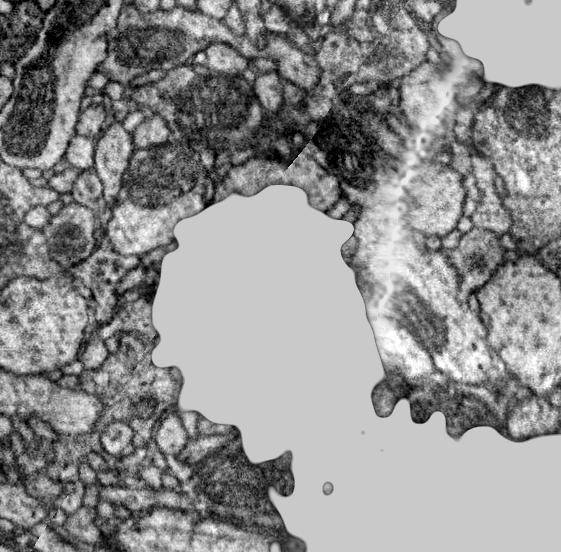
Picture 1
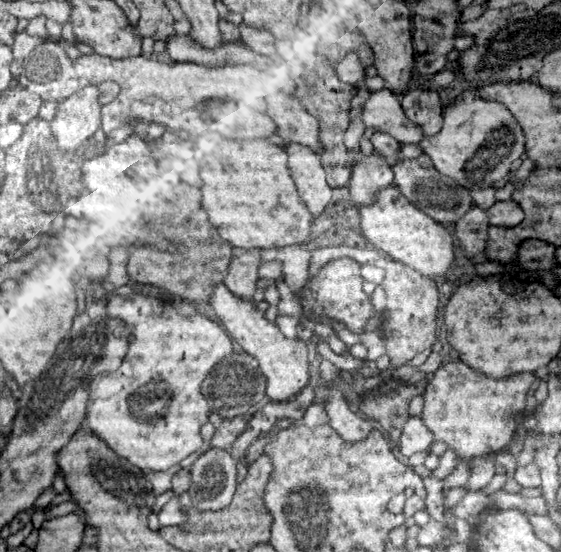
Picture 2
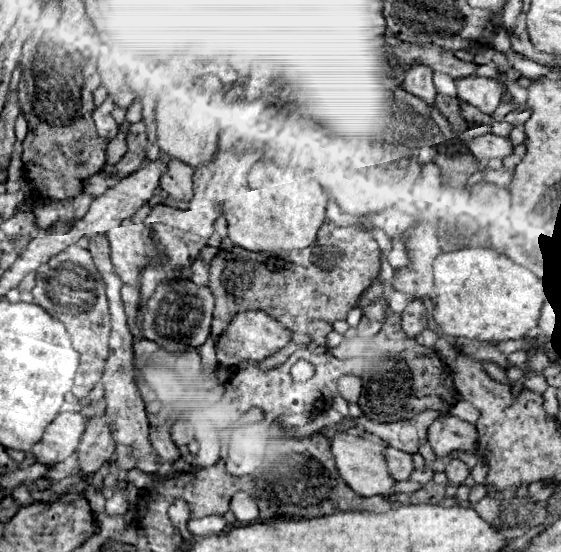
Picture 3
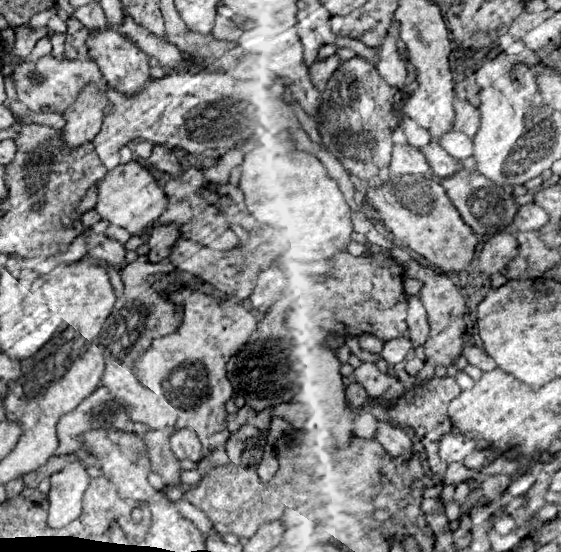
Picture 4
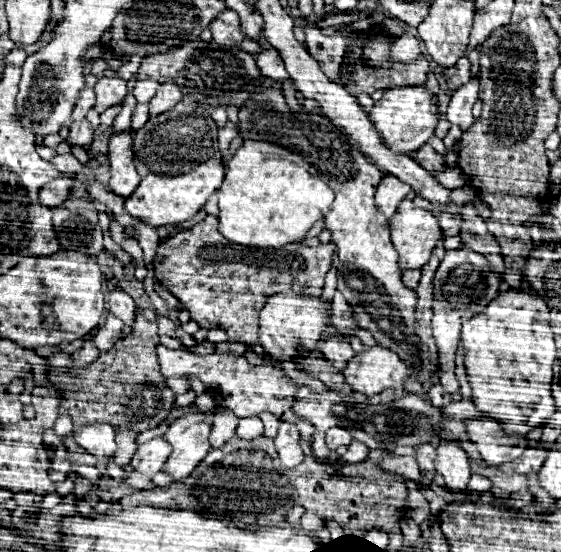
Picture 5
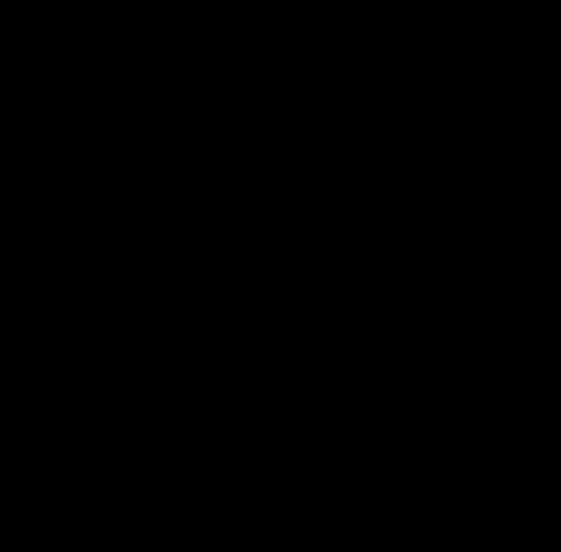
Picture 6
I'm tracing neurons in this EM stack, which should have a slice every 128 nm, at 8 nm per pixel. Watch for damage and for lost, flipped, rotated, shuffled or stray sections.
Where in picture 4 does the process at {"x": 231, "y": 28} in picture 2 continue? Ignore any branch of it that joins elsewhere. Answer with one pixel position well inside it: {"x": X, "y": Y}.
{"x": 223, "y": 30}

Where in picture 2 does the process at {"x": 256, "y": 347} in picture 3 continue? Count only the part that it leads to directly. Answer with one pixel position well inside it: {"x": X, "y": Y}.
{"x": 199, "y": 259}

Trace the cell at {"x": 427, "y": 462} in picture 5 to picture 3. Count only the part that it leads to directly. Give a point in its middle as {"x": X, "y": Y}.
{"x": 125, "y": 411}

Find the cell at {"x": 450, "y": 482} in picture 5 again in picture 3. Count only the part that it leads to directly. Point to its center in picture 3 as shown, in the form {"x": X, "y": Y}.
{"x": 95, "y": 450}

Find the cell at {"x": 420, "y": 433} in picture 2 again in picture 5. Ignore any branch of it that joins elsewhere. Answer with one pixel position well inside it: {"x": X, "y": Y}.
{"x": 100, "y": 440}

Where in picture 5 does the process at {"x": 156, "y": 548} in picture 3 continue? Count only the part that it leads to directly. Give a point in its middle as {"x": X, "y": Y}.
{"x": 244, "y": 482}

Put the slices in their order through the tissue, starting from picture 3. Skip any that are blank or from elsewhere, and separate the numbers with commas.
3, 5, 1, 4, 2

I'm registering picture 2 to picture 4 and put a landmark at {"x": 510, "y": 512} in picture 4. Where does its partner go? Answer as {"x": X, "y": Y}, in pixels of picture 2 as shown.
{"x": 475, "y": 507}

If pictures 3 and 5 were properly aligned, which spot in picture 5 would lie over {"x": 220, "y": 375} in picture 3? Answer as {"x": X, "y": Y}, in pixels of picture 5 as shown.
{"x": 313, "y": 375}

